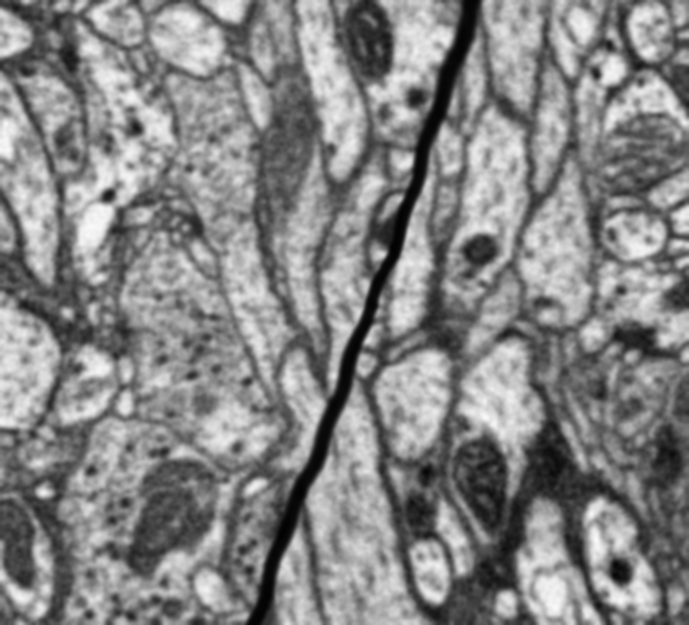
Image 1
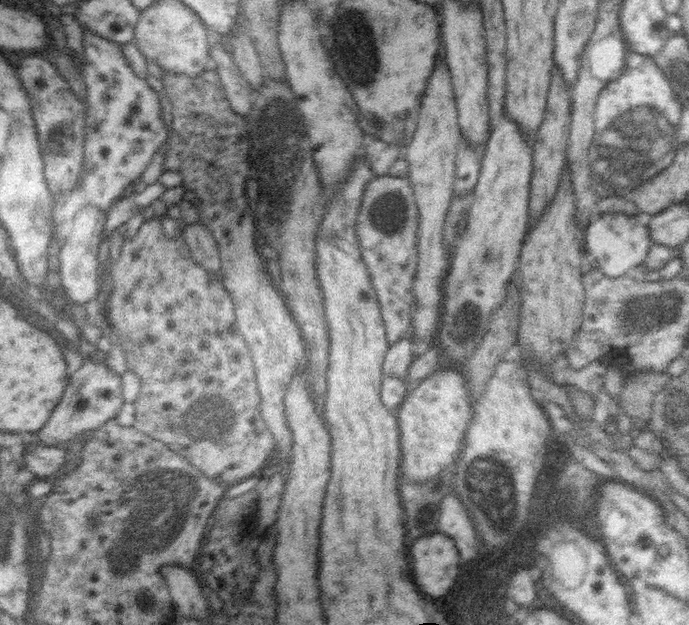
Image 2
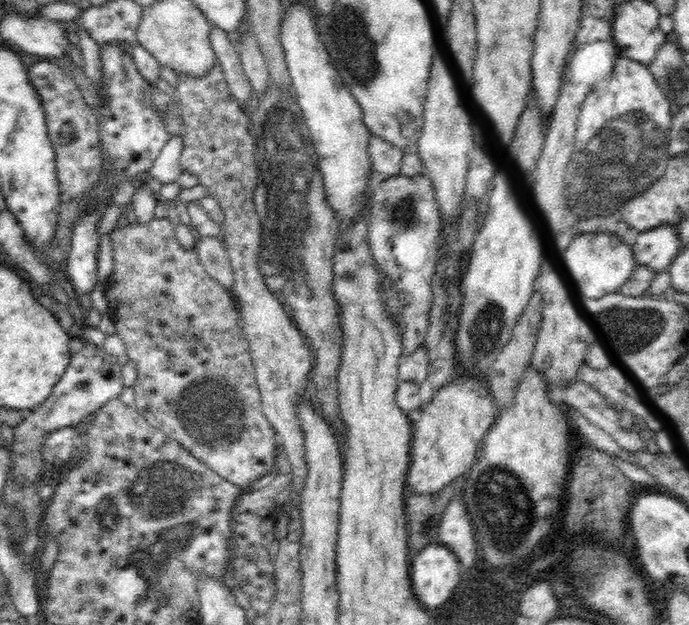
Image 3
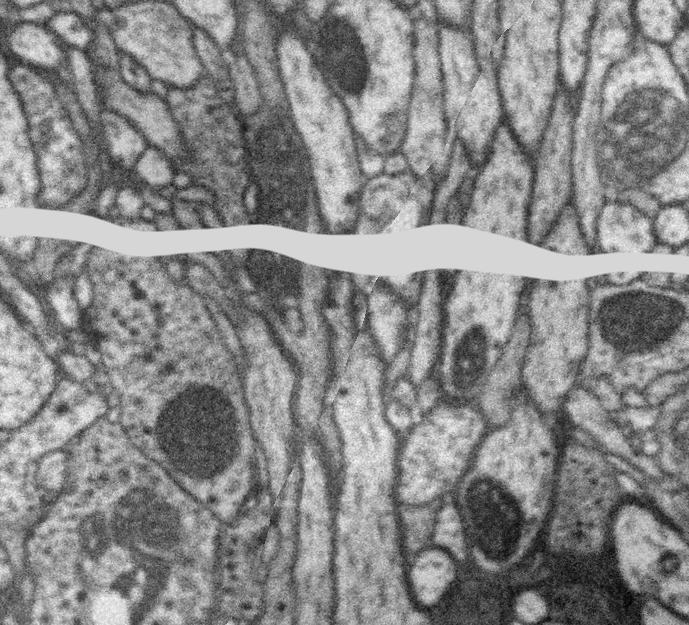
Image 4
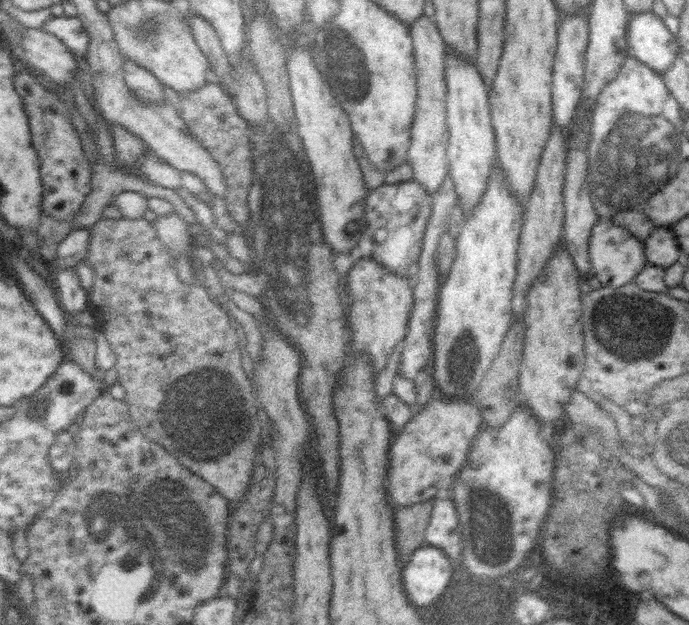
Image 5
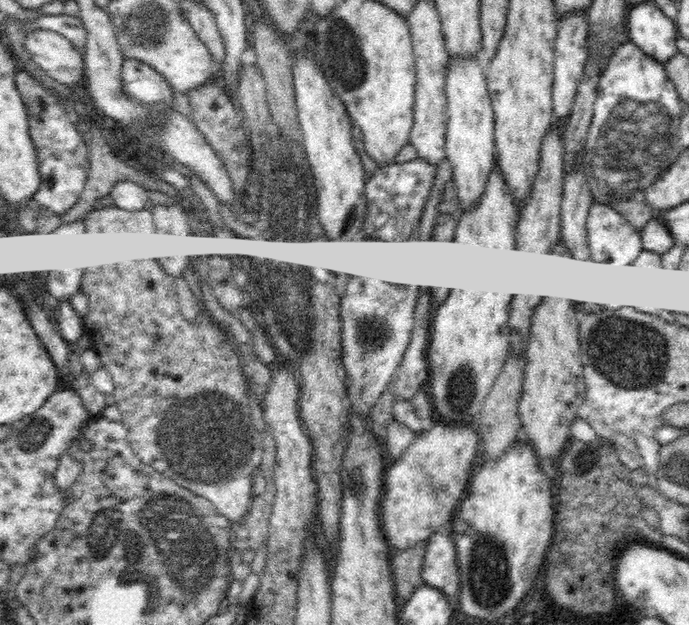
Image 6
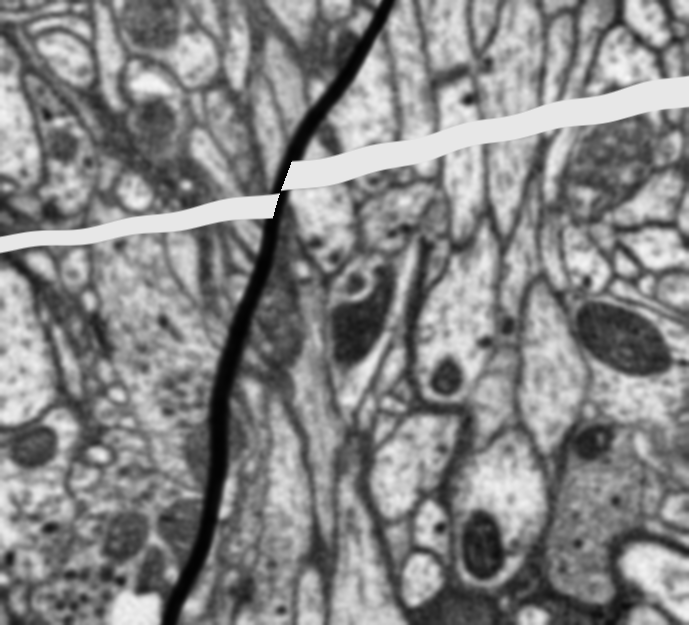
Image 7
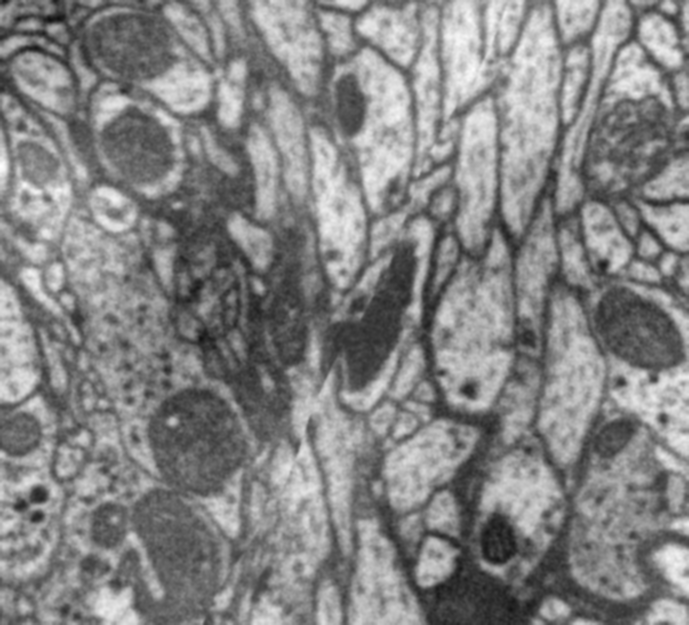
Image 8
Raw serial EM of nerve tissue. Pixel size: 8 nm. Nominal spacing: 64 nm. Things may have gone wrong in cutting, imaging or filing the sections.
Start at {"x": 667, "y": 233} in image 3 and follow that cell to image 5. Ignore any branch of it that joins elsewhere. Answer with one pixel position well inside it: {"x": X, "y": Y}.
{"x": 662, "y": 249}

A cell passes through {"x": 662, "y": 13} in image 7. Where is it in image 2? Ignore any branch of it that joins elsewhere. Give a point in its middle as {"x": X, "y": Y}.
{"x": 643, "y": 18}

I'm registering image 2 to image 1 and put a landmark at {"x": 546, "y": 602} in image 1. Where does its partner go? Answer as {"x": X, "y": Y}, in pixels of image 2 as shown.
{"x": 562, "y": 574}

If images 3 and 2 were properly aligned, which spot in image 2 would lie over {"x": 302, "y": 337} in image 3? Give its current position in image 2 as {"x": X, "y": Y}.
{"x": 295, "y": 331}

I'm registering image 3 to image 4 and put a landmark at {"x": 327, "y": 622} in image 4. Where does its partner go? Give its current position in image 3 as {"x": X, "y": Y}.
{"x": 332, "y": 611}

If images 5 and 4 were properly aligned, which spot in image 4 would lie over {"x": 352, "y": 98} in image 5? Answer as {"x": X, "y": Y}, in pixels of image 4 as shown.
{"x": 348, "y": 94}

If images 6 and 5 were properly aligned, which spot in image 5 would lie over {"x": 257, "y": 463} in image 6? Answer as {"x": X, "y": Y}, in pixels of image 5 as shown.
{"x": 257, "y": 443}

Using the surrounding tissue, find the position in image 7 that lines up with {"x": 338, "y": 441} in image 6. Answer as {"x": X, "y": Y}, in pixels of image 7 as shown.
{"x": 328, "y": 430}

